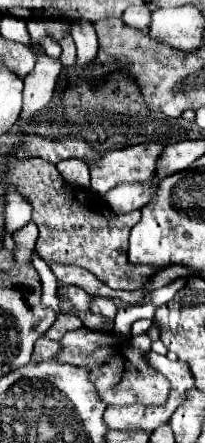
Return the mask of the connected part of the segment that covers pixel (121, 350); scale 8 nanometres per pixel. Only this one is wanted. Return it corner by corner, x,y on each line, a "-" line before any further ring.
86,327
68,331
60,339
60,353
54,355
58,363
70,363
74,367
84,367
90,373
90,381
98,389
102,401
110,405
162,405
168,399
168,383
166,377
154,371
148,361
146,353
136,349
128,337
116,333
102,333
92,331

